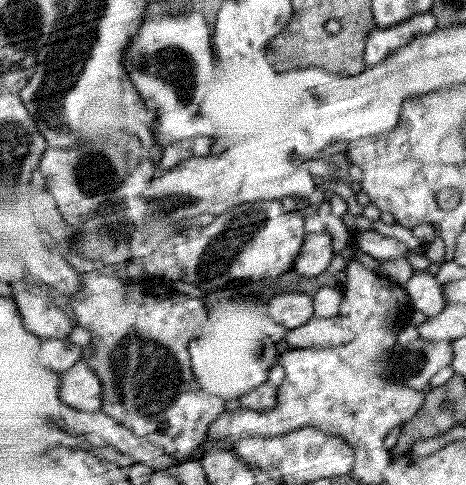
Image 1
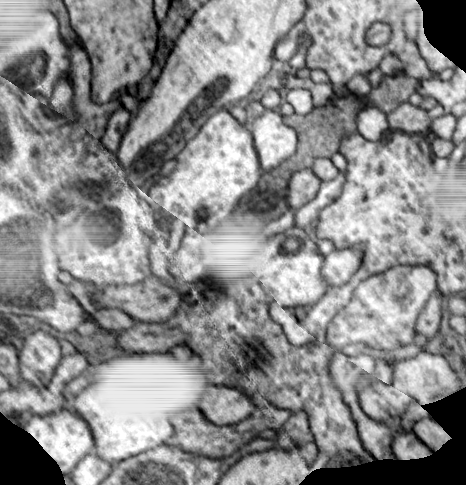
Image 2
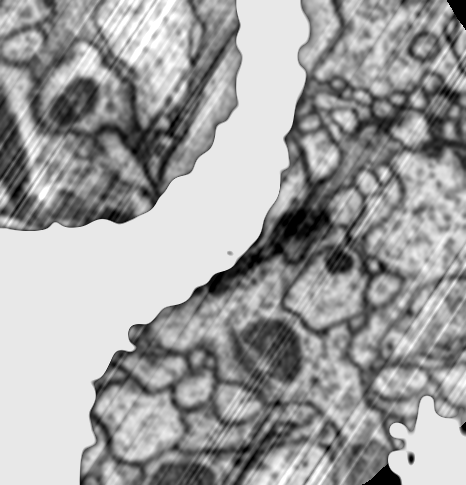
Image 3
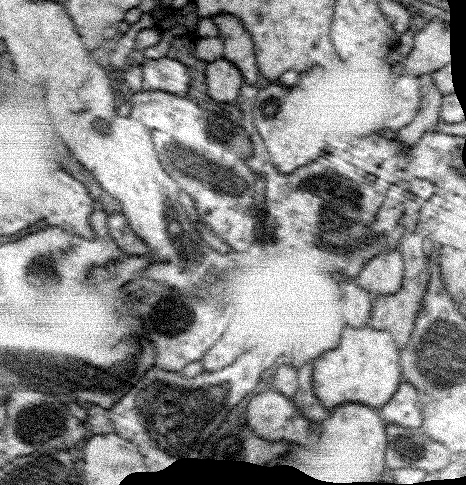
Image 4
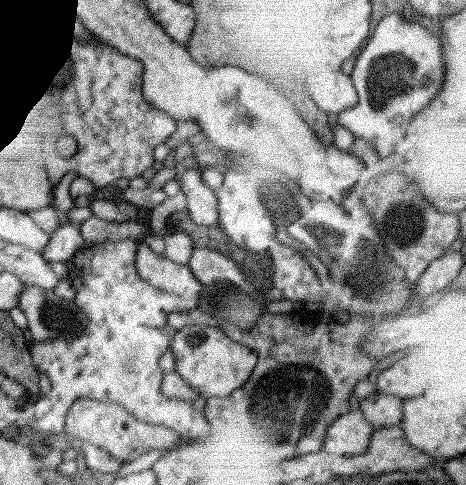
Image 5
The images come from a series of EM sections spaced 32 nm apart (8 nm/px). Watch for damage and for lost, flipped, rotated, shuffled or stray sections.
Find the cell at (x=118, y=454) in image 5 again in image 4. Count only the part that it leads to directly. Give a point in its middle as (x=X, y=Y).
(x=360, y=33)

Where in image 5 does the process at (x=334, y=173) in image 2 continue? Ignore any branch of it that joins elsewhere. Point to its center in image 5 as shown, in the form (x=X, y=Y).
(x=178, y=249)

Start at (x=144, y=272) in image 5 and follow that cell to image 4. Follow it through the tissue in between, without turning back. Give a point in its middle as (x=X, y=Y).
(x=239, y=48)

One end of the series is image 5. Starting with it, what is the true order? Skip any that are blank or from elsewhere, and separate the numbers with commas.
5, 1, 4, 3, 2

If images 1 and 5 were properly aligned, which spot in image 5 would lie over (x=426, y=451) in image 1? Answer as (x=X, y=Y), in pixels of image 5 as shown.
(x=9, y=393)

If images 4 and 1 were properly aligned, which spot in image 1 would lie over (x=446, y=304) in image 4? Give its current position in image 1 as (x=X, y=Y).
(x=39, y=445)

